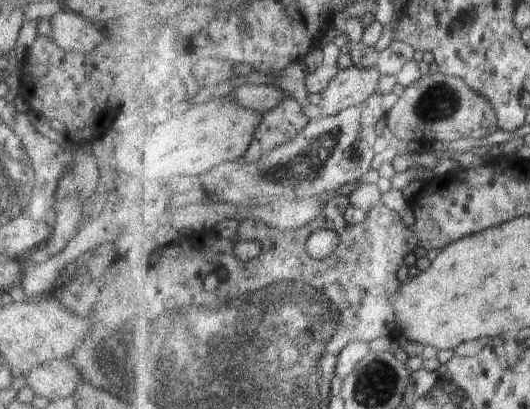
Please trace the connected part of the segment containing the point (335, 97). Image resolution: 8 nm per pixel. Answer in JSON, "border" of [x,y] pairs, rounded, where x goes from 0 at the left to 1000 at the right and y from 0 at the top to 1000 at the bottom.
{"border":[[[713,156],[702,164],[666,159],[643,169],[609,232],[606,262],[611,279],[632,284],[683,257],[713,222],[717,188],[721,178]]]}

